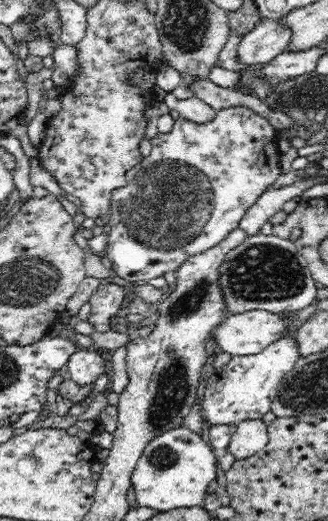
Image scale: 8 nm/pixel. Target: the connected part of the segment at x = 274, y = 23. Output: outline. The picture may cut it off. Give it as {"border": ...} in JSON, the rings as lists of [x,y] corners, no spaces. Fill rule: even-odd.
{"border":[[[261,19],[250,32],[243,35],[238,46],[238,63],[249,67],[269,63],[277,55],[286,52],[291,31],[277,20]]]}

